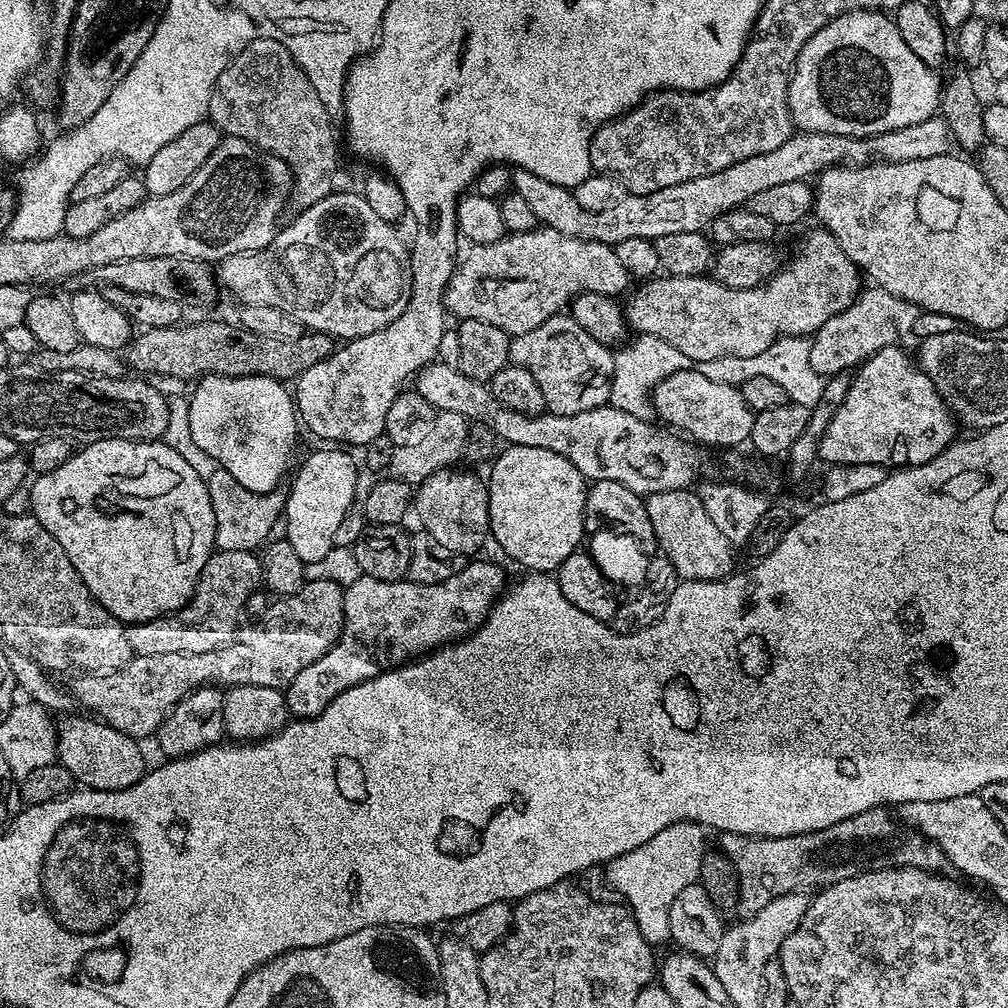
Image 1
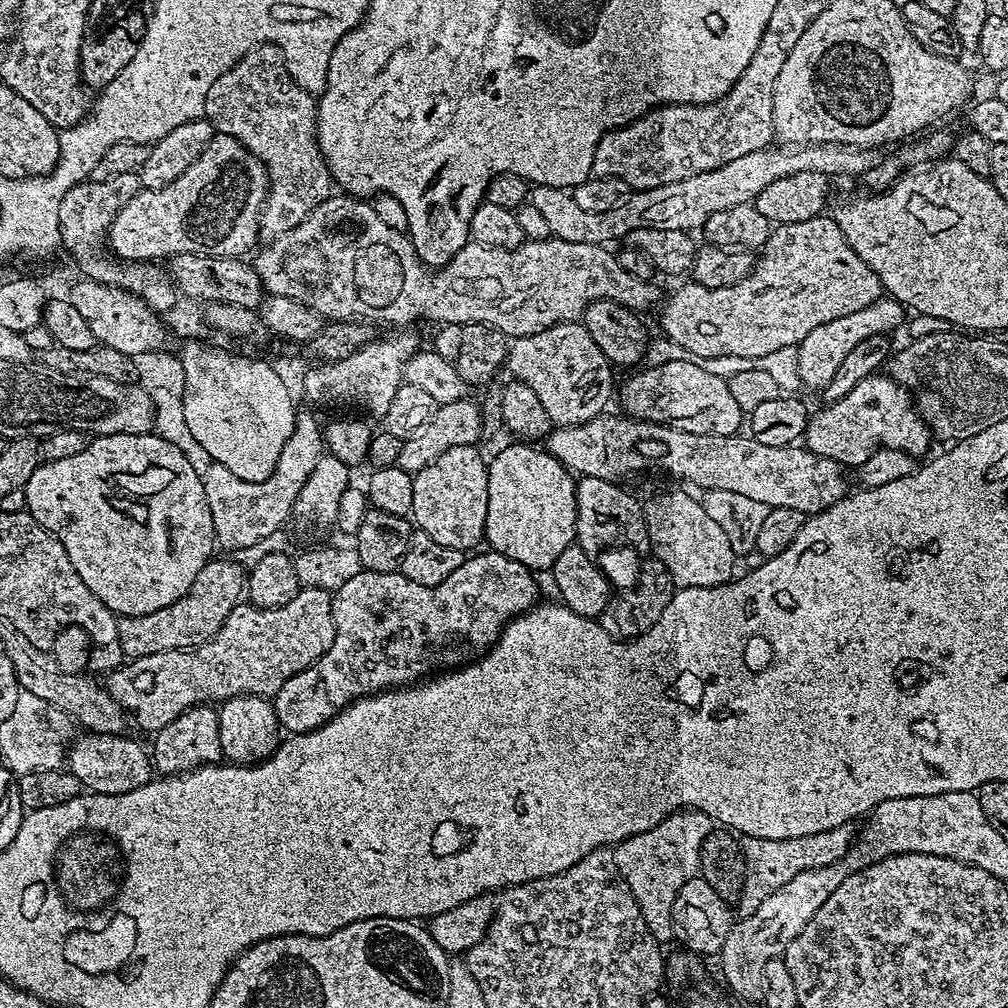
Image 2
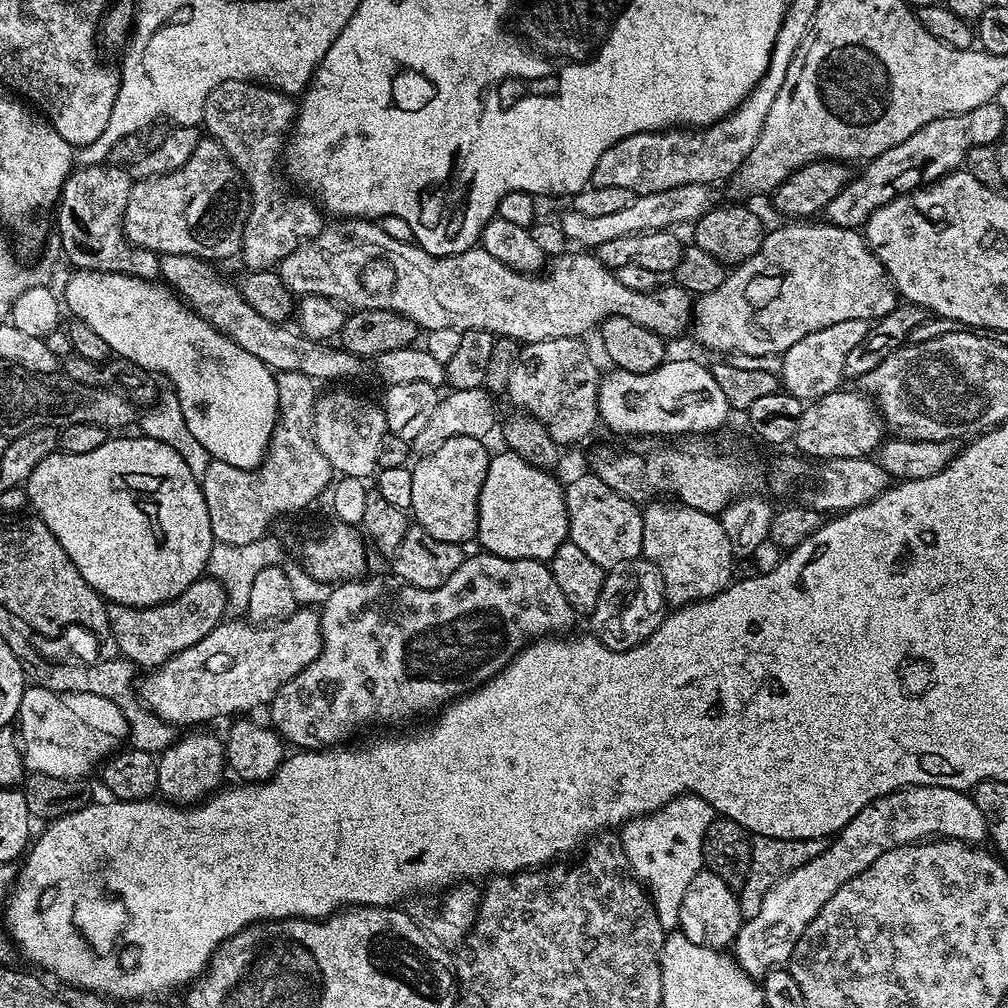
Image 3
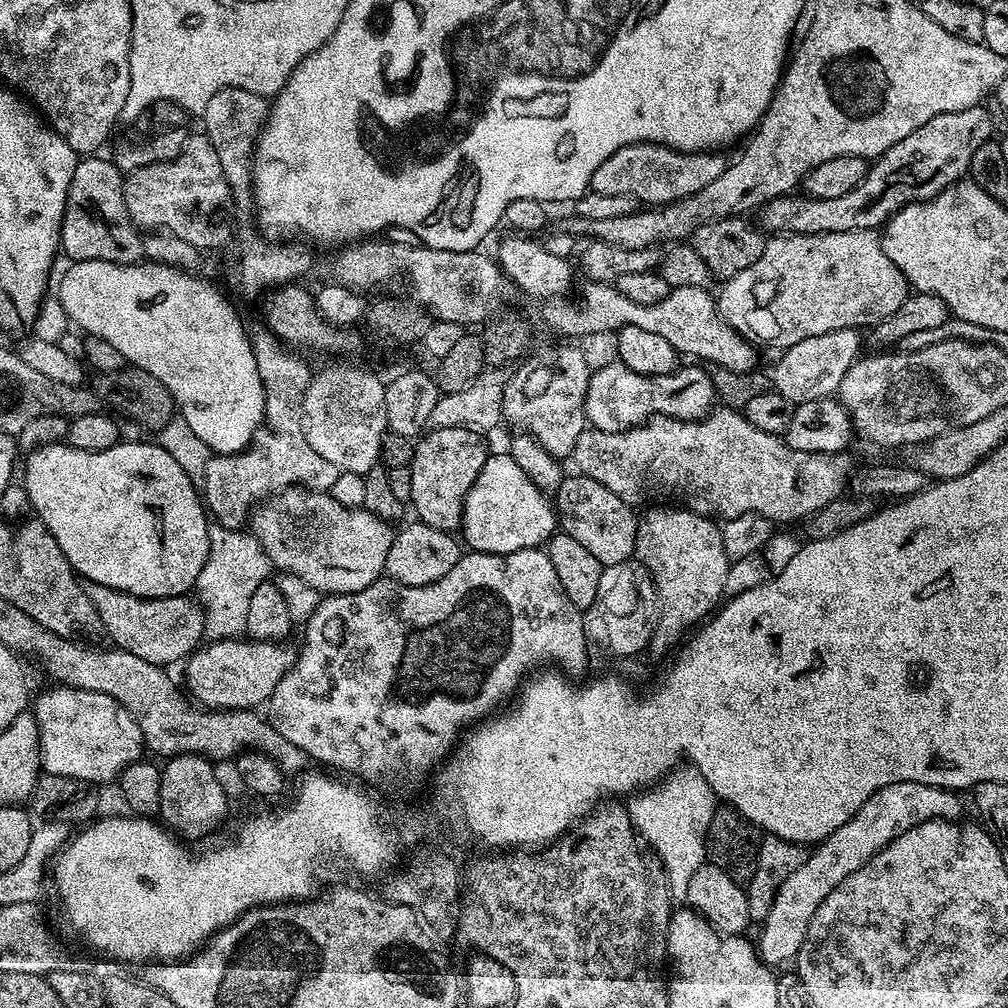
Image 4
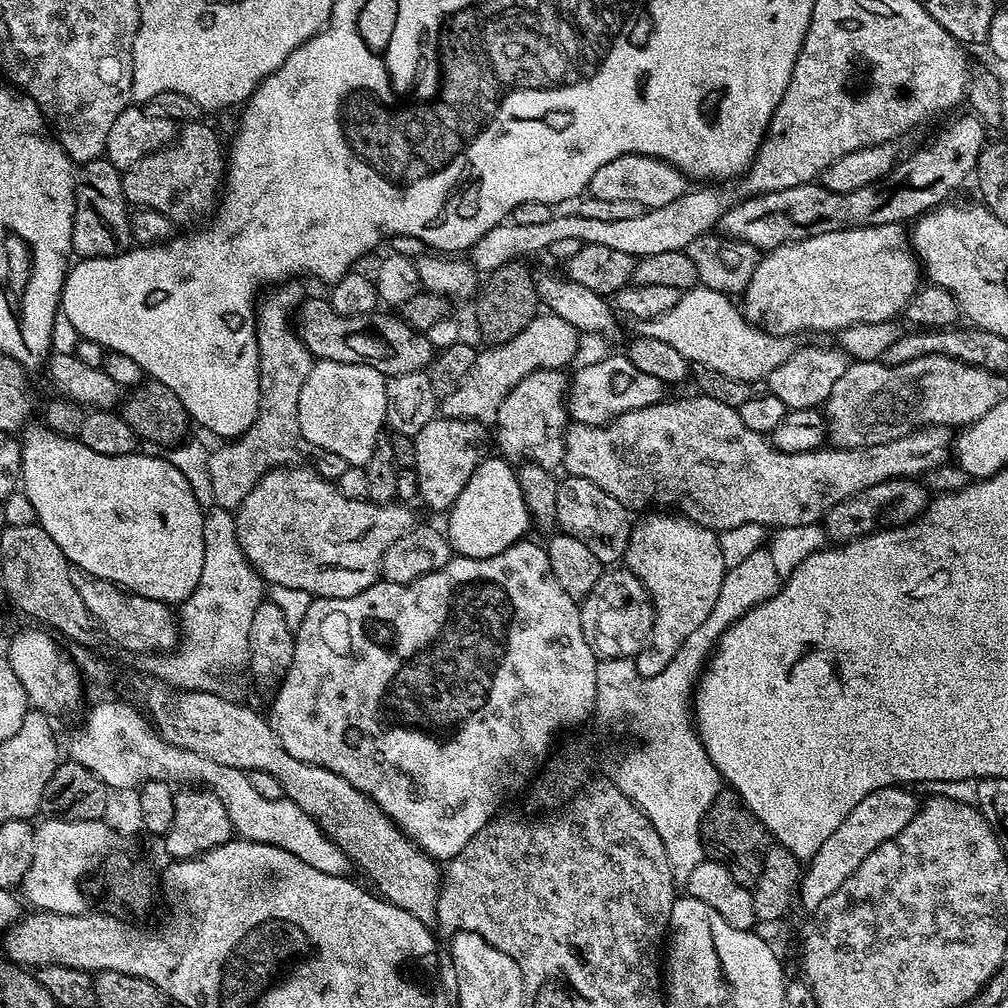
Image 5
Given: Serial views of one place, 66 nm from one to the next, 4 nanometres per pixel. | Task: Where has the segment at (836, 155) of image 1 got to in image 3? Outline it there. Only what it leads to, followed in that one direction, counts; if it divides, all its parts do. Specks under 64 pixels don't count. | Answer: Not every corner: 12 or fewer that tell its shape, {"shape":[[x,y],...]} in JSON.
{"shape":[[707,184],[636,196],[590,218],[565,211],[564,236],[584,250],[635,232],[672,230],[713,207]]}

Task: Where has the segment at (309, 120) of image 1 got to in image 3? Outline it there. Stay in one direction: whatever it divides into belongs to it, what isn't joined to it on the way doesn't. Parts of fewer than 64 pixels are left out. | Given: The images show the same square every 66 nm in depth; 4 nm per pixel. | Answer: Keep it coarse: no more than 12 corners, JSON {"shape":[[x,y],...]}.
{"shape":[[228,79],[203,129],[249,191],[238,253],[271,269],[324,225],[278,176],[287,93]]}

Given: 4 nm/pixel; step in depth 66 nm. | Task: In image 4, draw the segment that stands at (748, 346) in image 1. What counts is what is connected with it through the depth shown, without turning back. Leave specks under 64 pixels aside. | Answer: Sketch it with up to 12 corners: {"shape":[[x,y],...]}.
{"shape":[[875,231],[773,235],[718,311],[775,350],[910,295]]}

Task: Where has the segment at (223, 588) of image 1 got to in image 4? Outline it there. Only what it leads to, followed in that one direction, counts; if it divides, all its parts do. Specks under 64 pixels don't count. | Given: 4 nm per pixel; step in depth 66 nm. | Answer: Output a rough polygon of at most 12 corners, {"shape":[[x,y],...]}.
{"shape":[[93,583],[109,641],[146,662],[181,663],[205,639],[191,595],[151,600]]}

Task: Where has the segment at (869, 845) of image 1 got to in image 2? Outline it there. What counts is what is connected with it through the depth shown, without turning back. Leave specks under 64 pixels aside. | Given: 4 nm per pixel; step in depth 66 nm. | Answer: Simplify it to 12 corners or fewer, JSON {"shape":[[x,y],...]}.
{"shape":[[852,824],[802,838],[743,837],[738,912],[754,914],[804,870],[838,862]]}

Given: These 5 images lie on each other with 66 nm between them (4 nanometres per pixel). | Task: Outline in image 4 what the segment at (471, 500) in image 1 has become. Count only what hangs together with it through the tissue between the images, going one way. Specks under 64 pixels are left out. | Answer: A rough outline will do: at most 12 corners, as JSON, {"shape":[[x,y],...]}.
{"shape":[[464,427],[416,443],[411,507],[457,531],[464,498],[490,454]]}

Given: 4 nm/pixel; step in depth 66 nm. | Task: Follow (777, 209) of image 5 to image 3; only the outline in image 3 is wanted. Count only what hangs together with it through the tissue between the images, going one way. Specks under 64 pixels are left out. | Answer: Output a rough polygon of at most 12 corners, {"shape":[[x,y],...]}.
{"shape":[[995,102],[943,116],[863,165],[823,219],[859,229],[882,206],[995,145]]}

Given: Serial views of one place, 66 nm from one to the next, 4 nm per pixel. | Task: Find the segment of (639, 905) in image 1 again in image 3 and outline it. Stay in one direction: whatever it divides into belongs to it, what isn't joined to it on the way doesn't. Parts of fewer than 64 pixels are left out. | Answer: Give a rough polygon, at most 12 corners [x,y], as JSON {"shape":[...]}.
{"shape":[[685,794],[619,829],[666,930],[704,868],[713,819]]}

